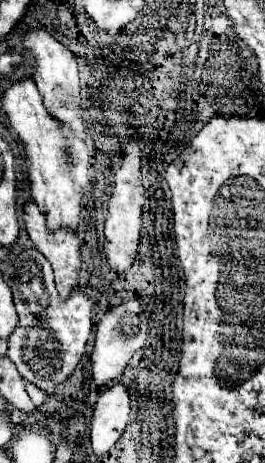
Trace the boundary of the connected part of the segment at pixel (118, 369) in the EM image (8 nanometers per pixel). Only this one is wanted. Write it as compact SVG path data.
M129 300L121 306L115 306L105 312L101 322L97 324L97 340L95 340L95 350L91 356L91 366L93 366L93 382L103 388L107 380L119 380L127 362L131 356L141 348L145 334L147 334L147 316L137 300Z

